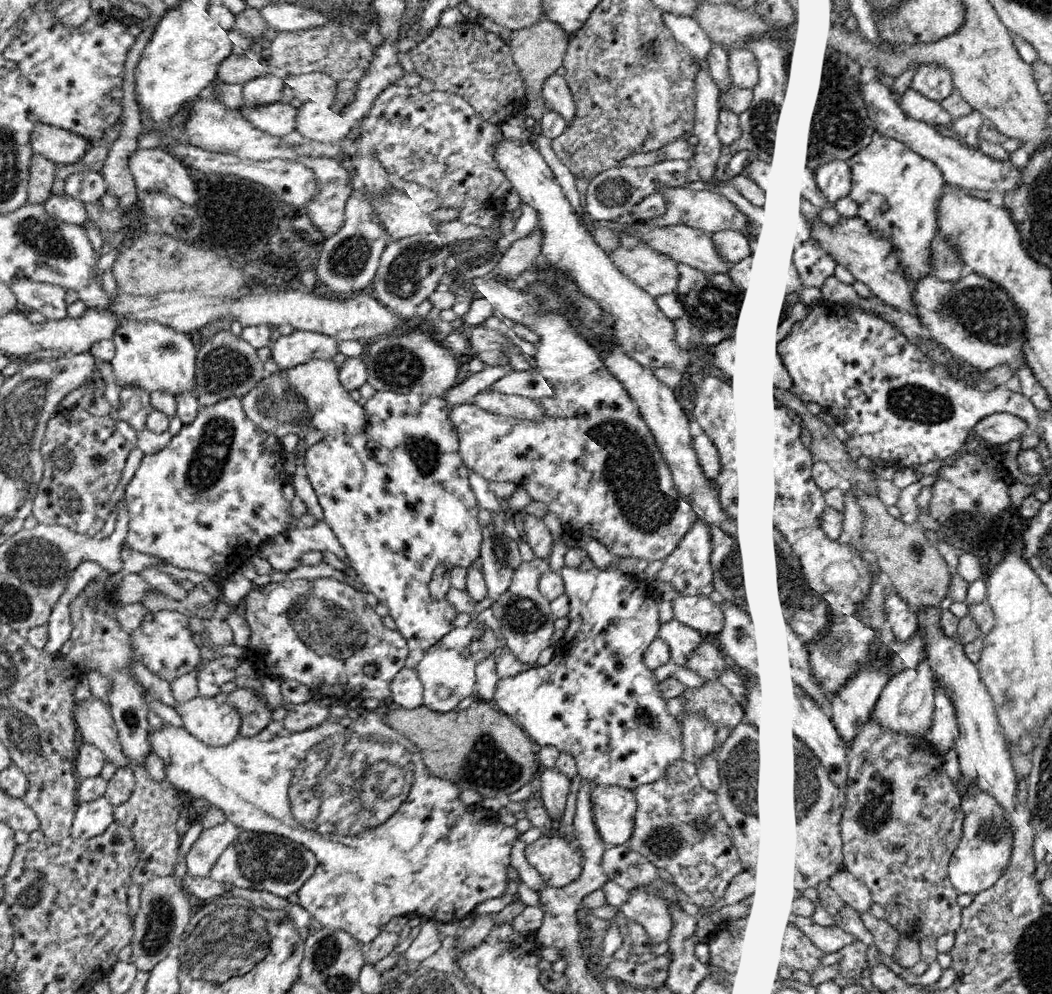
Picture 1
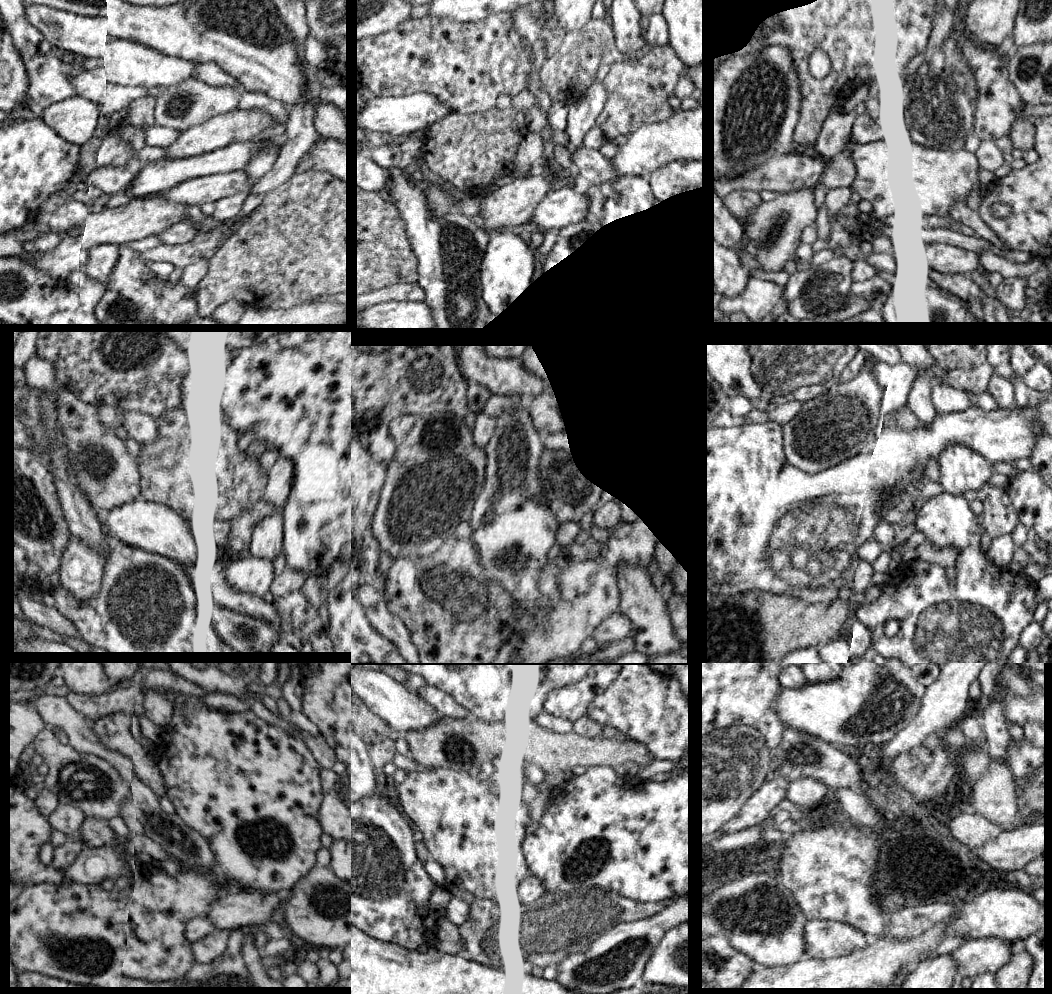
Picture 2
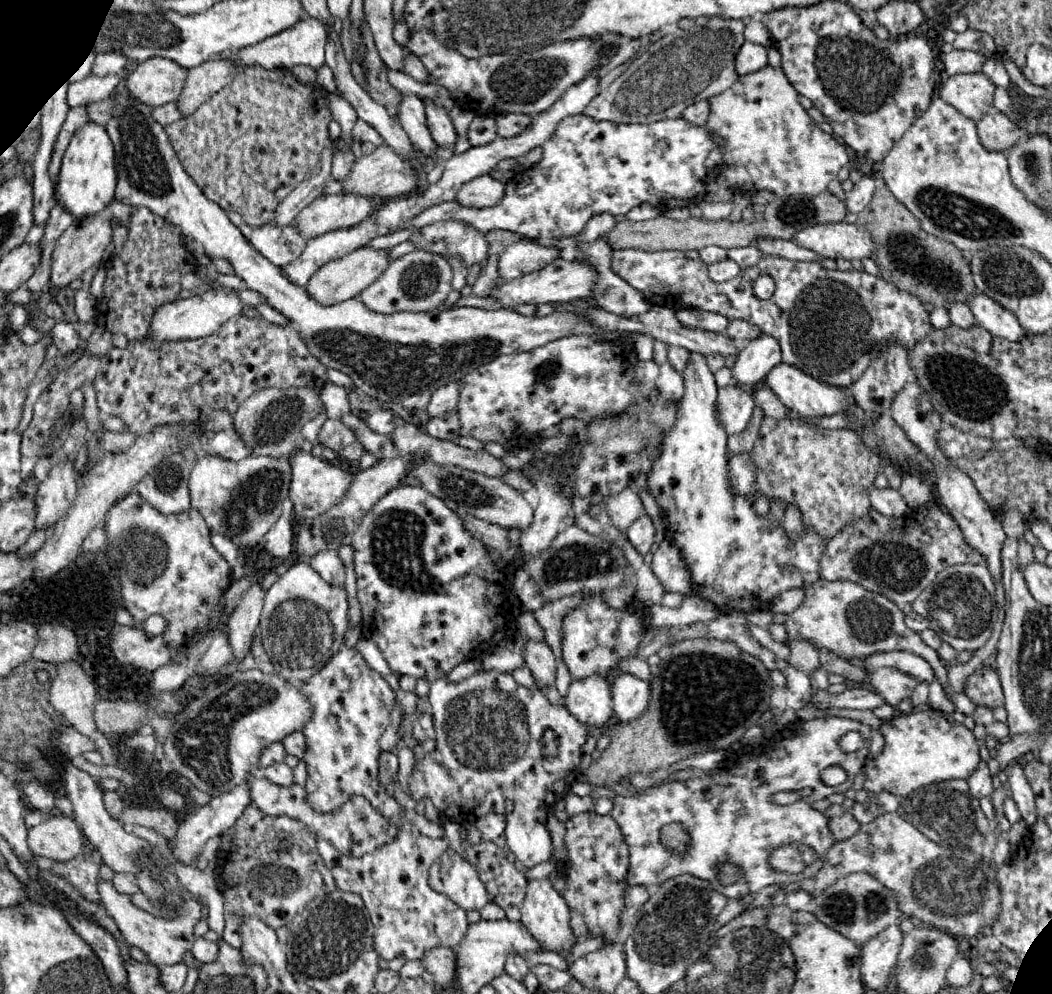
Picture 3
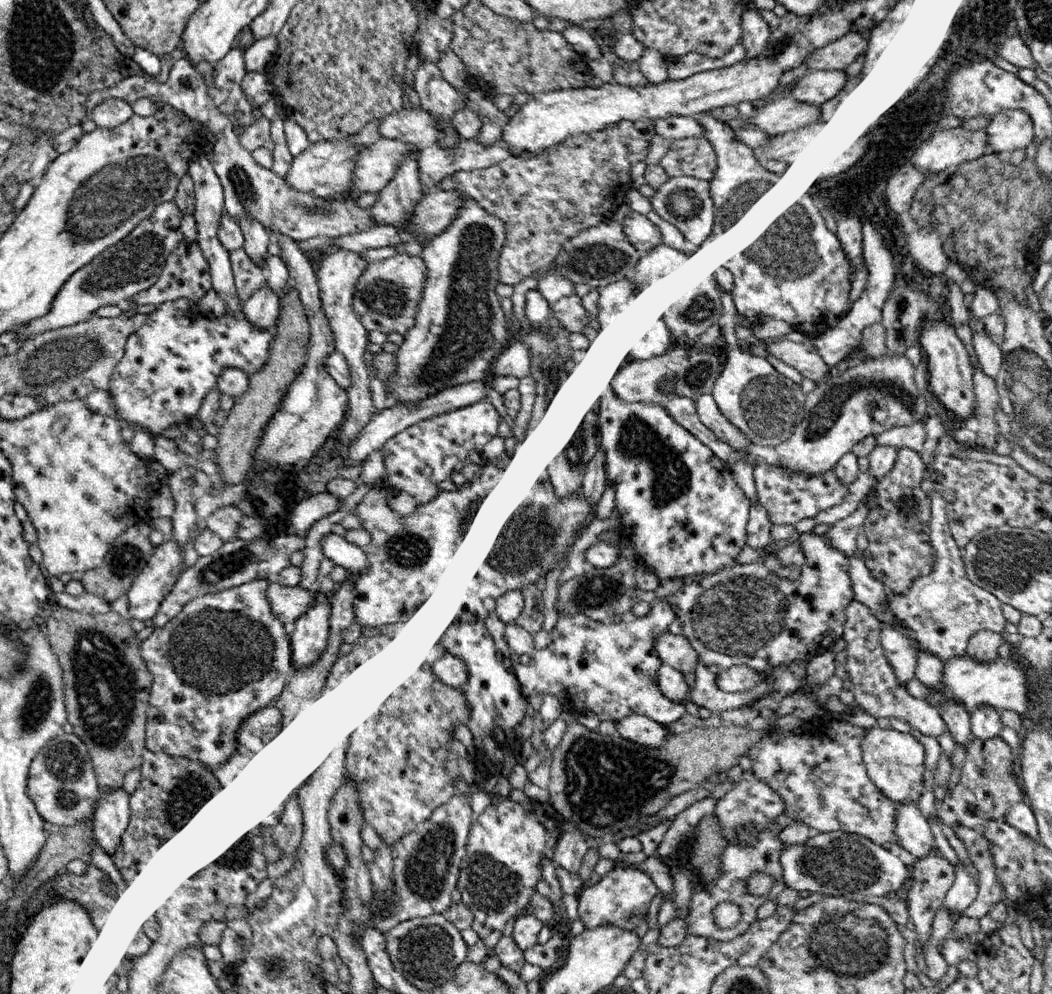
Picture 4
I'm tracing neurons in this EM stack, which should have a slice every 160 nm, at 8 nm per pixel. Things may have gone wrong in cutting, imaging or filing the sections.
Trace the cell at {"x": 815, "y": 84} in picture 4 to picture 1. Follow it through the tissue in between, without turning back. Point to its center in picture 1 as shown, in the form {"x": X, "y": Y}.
{"x": 276, "y": 119}

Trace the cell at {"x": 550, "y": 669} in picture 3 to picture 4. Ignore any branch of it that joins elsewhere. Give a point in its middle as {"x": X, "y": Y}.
{"x": 672, "y": 650}

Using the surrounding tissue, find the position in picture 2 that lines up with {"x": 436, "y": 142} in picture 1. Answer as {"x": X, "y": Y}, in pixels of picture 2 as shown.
{"x": 457, "y": 72}

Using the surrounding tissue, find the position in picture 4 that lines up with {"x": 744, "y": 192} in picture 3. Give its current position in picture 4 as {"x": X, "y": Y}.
{"x": 135, "y": 496}

